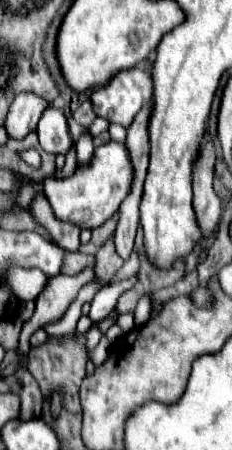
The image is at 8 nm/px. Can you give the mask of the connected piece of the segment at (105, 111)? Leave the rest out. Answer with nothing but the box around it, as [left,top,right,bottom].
[91,68,151,126]

